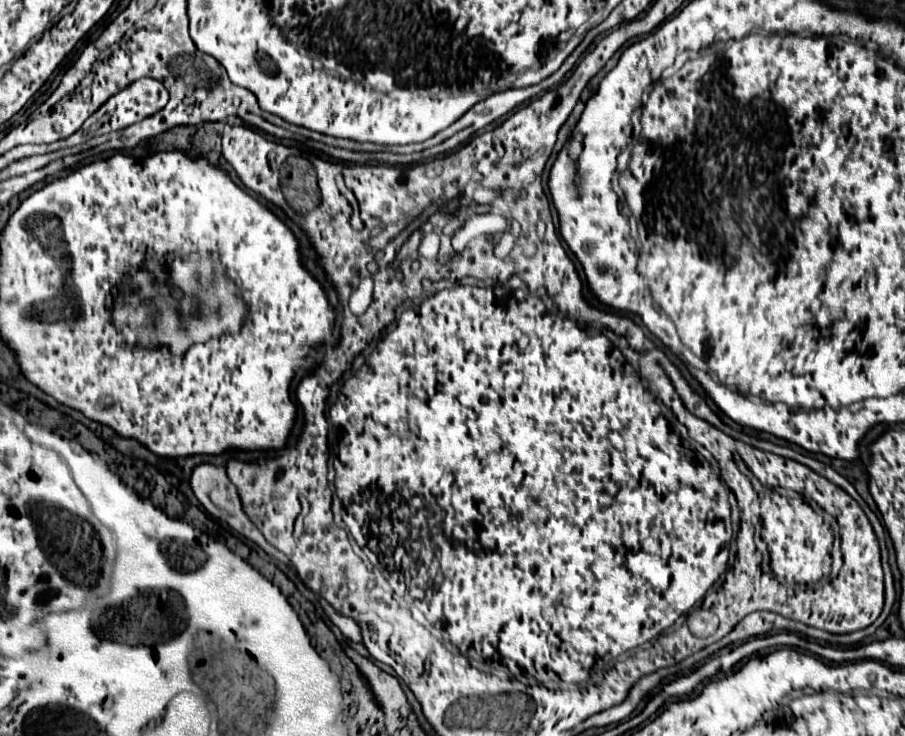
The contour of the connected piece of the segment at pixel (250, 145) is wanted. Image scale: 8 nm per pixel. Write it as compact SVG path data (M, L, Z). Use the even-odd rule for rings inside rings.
M232 127L228 133L222 135L222 157L232 165L232 169L236 171L238 179L254 193L262 195L264 199L268 199L270 203L278 205L284 213L286 209L286 201L282 199L282 191L280 191L280 183L278 183L278 171L282 161L290 155L290 149L284 145L278 145L274 141L268 141L262 133L248 129L248 127Z

